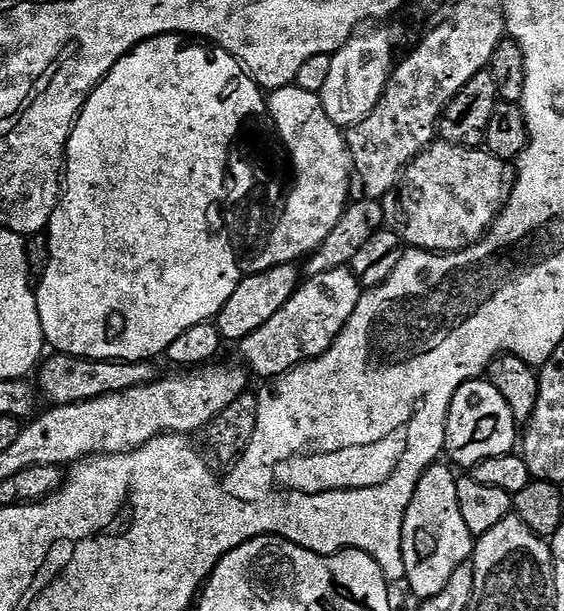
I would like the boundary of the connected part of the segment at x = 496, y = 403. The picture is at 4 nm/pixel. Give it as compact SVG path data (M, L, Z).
M489 380L468 381L459 387L459 391L455 391L445 424L444 448L447 457L449 453L448 460L454 466L472 467L483 459L495 459L495 455L514 452L518 445L519 423L511 415L511 407L507 407L507 399L503 399L499 391L495 391Z

